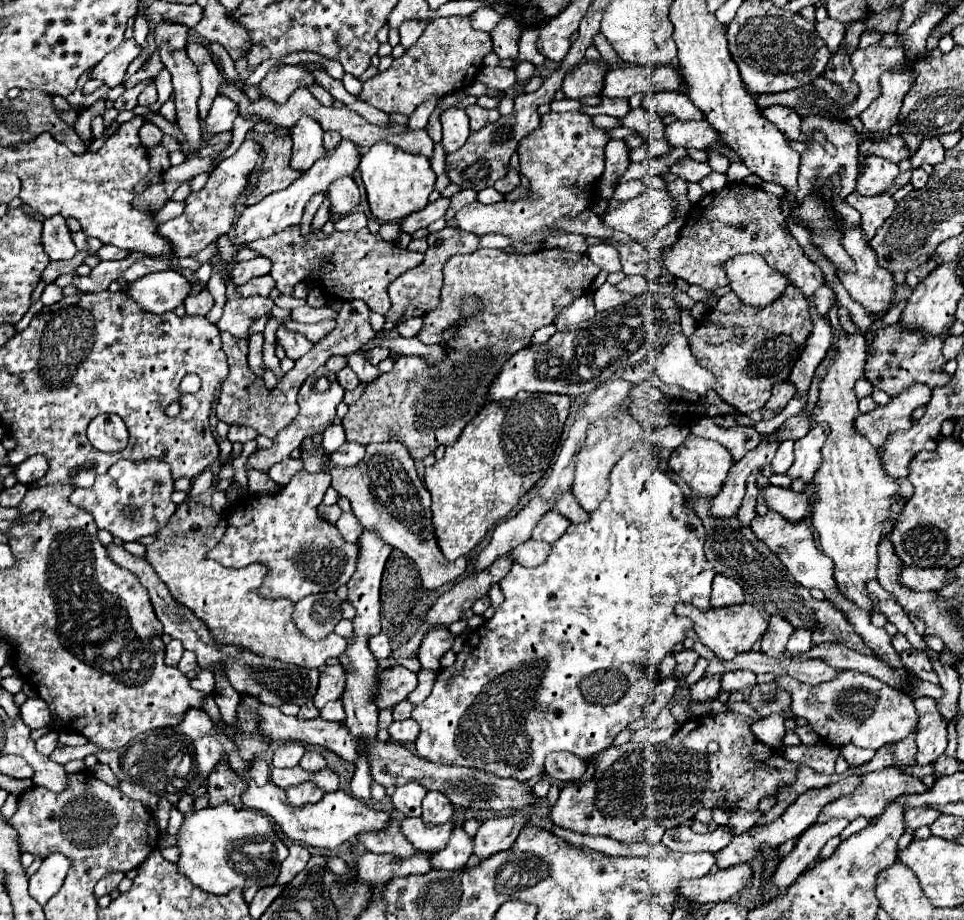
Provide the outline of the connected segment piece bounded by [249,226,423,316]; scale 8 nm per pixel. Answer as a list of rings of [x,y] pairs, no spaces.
[[[291,226],[283,232],[277,232],[275,236],[269,236],[265,240],[255,240],[249,244],[249,248],[257,250],[261,256],[269,258],[273,262],[271,276],[277,282],[277,290],[293,290],[293,286],[301,280],[307,280],[319,268],[323,262],[319,260],[321,254],[333,254],[329,258],[333,270],[325,272],[321,290],[329,298],[347,302],[347,300],[363,300],[371,312],[377,312],[381,316],[387,314],[389,310],[389,294],[387,288],[389,284],[399,278],[399,274],[405,274],[407,270],[419,266],[423,262],[423,254],[411,252],[411,250],[401,250],[395,244],[385,242],[379,234],[371,234],[367,228],[359,232],[333,232],[331,236],[325,236],[321,230],[311,232],[309,238],[305,240],[299,232],[299,226]]]

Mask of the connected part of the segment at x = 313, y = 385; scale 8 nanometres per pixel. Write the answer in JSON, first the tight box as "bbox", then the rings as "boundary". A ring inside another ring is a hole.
{"bbox":[247,366,343,470],"boundary":[[[325,366],[319,368],[315,372],[315,376],[309,376],[301,390],[299,390],[299,398],[297,398],[297,404],[299,404],[299,416],[285,428],[279,432],[279,436],[273,440],[273,448],[269,450],[257,450],[253,456],[249,456],[249,466],[247,468],[255,468],[255,470],[265,470],[265,468],[271,468],[273,464],[277,464],[279,460],[285,460],[289,458],[289,454],[299,448],[299,444],[303,442],[303,438],[307,436],[313,436],[313,434],[321,434],[327,426],[331,426],[333,418],[335,418],[335,408],[337,404],[343,400],[343,388],[339,386],[337,378],[333,372],[329,372]]]}

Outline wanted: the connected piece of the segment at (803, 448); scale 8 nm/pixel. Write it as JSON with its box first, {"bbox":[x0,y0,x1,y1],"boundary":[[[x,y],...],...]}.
{"bbox":[787,424,827,486],"boundary":[[[813,424],[807,436],[803,436],[801,440],[795,440],[795,462],[787,470],[787,476],[791,480],[801,478],[805,486],[811,484],[815,472],[821,466],[821,448],[823,448],[825,438],[827,438],[825,426]]]}

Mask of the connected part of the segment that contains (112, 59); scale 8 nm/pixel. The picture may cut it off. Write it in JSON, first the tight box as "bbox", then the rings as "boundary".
{"bbox":[89,38,141,88],"boundary":[[[133,38],[131,40],[123,40],[117,50],[107,54],[99,64],[95,64],[91,68],[89,78],[101,80],[109,88],[119,86],[123,82],[123,78],[125,78],[127,66],[139,56],[139,52],[141,52],[141,48]]]}

